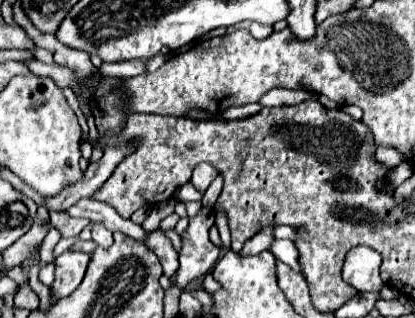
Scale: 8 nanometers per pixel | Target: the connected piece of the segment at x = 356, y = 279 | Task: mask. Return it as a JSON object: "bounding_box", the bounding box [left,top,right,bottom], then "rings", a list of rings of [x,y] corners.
{"bounding_box":[345,246,383,292],"rings":[[[357,246],[349,252],[345,282],[359,292],[379,292],[383,286],[379,278],[379,254],[367,246]]]}

